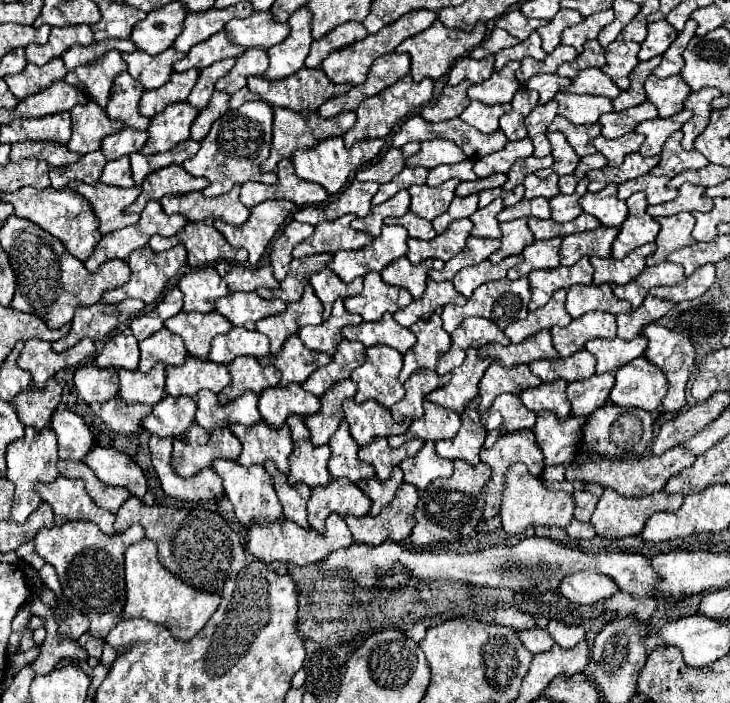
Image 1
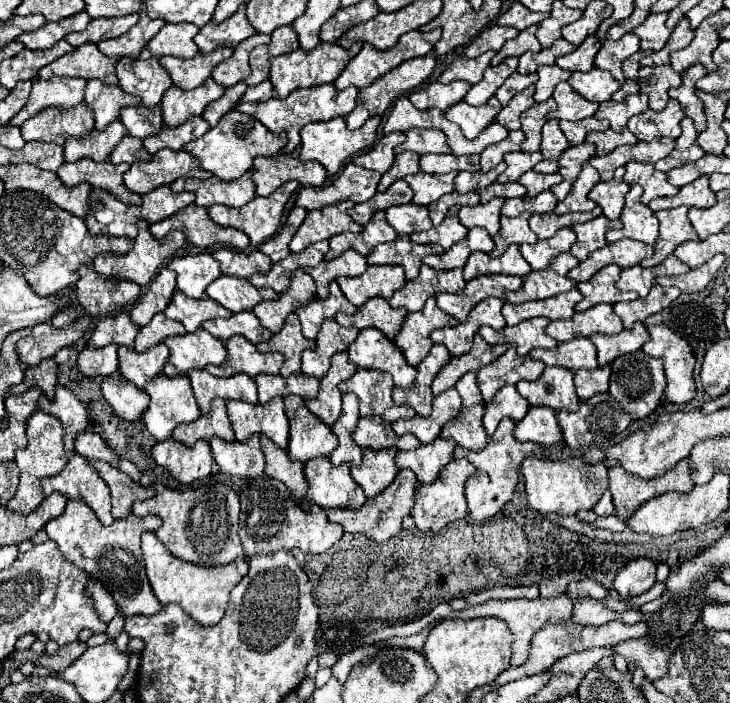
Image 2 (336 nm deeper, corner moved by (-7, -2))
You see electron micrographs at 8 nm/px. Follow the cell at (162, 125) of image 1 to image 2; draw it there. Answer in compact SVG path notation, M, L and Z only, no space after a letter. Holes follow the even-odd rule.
M209 77L209 81L205 81L205 85L199 85L197 89L185 91L185 89L177 89L177 85L171 85L163 99L163 125L167 127L177 127L181 123L185 123L191 115L201 115L205 111L205 107L219 99L225 93L223 85L217 85L213 81L213 77Z

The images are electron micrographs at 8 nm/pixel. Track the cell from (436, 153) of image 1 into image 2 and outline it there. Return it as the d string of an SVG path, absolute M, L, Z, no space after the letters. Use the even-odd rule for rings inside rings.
M409 129L405 133L405 143L395 147L395 153L403 151L415 151L417 155L423 153L451 153L451 149L445 143L445 133L437 129Z

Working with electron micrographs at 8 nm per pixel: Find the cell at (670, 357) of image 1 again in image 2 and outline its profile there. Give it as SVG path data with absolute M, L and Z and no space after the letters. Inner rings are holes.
M663 323L649 325L647 331L649 341L643 345L643 351L663 361L667 377L665 397L671 403L689 403L695 397L695 381L693 381L695 355L691 345Z

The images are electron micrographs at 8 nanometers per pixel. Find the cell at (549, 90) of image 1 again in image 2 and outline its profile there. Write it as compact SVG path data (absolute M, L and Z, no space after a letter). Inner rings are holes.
M543 65L541 69L537 69L537 75L539 75L539 81L535 83L537 91L535 91L533 97L535 97L537 103L543 103L543 101L547 101L553 95L557 83L567 81L571 77L571 71L559 69L557 65L549 65L549 67Z

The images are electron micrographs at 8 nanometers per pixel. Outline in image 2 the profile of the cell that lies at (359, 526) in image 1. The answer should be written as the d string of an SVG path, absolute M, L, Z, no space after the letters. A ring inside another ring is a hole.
M401 469L393 483L379 493L379 497L373 497L373 501L367 499L367 505L361 509L327 509L327 519L331 523L339 523L349 533L363 533L369 539L375 541L387 541L389 537L397 535L401 531L401 521L405 515L409 515L415 499L417 489L417 477L409 469Z

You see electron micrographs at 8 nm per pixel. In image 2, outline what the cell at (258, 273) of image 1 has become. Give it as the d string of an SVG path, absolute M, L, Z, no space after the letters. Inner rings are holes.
M221 247L221 249L213 251L213 257L221 263L223 275L235 275L235 277L243 277L243 279L251 279L251 275L257 271L267 273L271 267L271 259L261 251L245 253L245 251Z

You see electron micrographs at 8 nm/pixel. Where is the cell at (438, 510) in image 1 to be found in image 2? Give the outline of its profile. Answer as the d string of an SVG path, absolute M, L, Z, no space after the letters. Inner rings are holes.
M453 459L441 469L439 477L433 483L417 487L411 517L415 519L415 525L421 531L425 531L425 533L427 531L441 531L447 523L459 521L467 515L467 501L463 495L463 487L465 487L465 481L469 479L469 475L473 475L473 465L465 459L459 459L459 461Z

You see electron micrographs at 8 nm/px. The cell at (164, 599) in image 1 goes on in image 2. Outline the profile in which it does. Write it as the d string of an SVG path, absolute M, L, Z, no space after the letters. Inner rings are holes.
M155 533L141 535L141 549L143 549L147 577L155 591L155 597L163 605L179 603L185 609L185 613L189 613L201 625L213 625L221 621L227 609L231 589L243 579L243 575L247 575L247 569L249 569L247 559L239 559L221 567L201 567L195 563L181 561L179 557L169 553L169 549L155 537Z

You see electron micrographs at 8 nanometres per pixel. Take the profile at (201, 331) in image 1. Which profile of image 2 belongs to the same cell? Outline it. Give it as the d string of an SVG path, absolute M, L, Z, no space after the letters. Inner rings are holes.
M177 289L171 297L171 303L165 309L165 315L169 319L183 323L183 327L187 331L195 331L197 327L201 327L203 321L217 319L217 317L229 317L231 311L225 309L223 305L219 305L217 301L209 299L209 297L191 299Z

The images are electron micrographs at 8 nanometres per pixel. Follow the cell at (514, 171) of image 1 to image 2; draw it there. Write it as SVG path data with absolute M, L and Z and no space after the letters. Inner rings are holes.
M513 151L505 155L505 163L507 169L497 177L497 181L501 183L509 183L509 181L517 181L525 171L533 169L535 163L541 161L541 153L523 153L523 151Z

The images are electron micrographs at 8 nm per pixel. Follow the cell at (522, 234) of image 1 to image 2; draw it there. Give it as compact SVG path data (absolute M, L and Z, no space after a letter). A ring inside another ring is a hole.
M521 213L517 217L501 217L501 229L493 237L495 249L489 255L491 257L503 255L503 251L511 243L517 243L517 245L521 245L521 243L537 243L537 235L529 229L529 217L531 217L531 213Z

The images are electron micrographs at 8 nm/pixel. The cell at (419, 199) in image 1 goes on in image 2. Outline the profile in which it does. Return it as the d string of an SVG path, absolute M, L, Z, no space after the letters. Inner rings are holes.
M415 173L405 177L405 181L409 183L409 187L413 189L413 203L415 205L429 205L433 201L437 201L441 195L451 193L453 187L453 179L457 173L445 173L445 175L429 175L429 173Z

